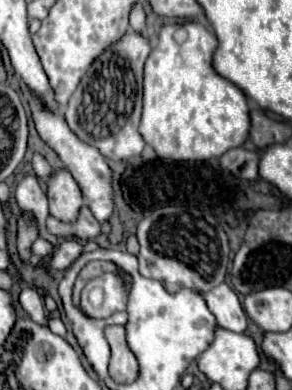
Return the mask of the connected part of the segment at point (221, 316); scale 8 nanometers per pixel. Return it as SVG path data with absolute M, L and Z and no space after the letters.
M223 282L215 290L209 290L207 294L203 294L203 298L207 300L207 308L211 310L219 326L231 332L243 332L247 328L247 314L231 286Z

